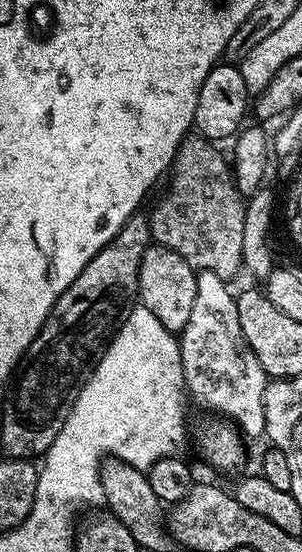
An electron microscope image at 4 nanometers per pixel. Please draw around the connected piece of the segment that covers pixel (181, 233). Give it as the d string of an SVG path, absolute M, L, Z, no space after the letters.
M190 135L181 142L167 177L169 186L147 220L152 240L175 255L183 255L193 270L215 271L215 275L233 279L243 269L240 256L246 198L237 190L226 154L224 157L217 149L214 142L200 135Z

